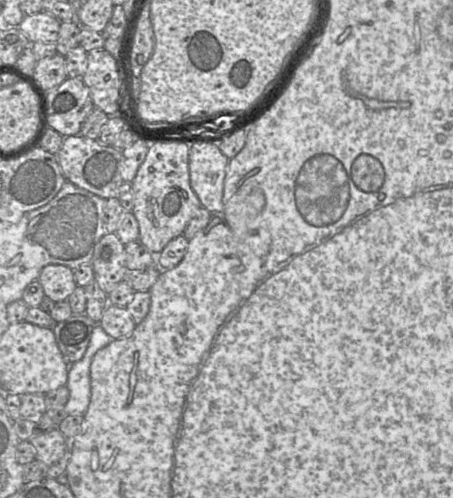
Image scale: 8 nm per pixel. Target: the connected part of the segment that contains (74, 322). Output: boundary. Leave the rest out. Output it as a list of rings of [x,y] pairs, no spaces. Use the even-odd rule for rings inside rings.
[[[85,314],[72,315],[52,327],[57,346],[68,364],[79,361],[89,345],[95,323]]]

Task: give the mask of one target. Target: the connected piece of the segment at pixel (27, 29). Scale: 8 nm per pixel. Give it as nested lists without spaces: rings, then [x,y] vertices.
[[[41,11],[25,15],[19,25],[21,32],[30,42],[53,42],[58,39],[61,21],[53,15]]]

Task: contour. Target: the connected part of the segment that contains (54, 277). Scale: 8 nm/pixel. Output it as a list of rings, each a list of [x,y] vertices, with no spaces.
[[[46,265],[37,280],[42,285],[45,296],[55,303],[66,301],[77,287],[73,270],[65,265]]]

